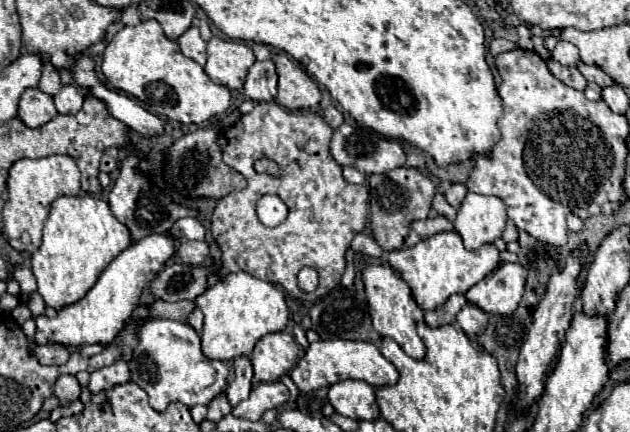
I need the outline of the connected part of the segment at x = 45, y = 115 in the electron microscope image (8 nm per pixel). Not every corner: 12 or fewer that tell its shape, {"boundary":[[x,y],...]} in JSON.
{"boundary":[[39,88],[21,94],[17,118],[37,128],[57,116]]}

